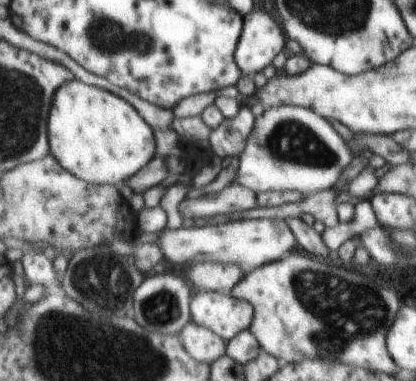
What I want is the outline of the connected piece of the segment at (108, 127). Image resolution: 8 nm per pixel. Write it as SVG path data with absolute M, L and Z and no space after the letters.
M73 79L61 85L49 113L51 155L79 179L93 185L121 186L148 167L157 153L153 127L128 100Z

